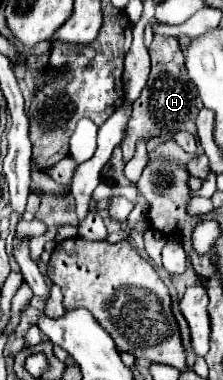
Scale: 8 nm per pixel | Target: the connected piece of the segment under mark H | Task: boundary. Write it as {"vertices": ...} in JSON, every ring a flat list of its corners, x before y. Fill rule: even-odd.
{"vertices":[[154,35,152,45,148,47,150,61,152,61,152,71,148,77,146,87,142,89,142,95,134,101,134,113,128,123,128,133,126,139,122,141,122,151,124,151,124,161,130,161,134,155,134,145,142,137,160,137,166,133,176,133,176,131,190,131,196,133,194,119,196,111,202,109,200,97,196,95,196,87,188,83,188,75,184,71,184,57,182,49,176,41,176,37,168,35]]}

